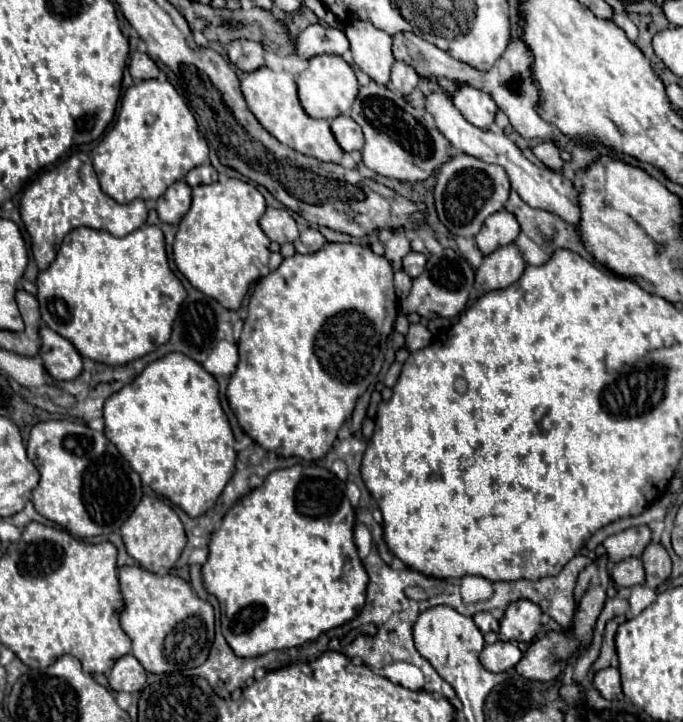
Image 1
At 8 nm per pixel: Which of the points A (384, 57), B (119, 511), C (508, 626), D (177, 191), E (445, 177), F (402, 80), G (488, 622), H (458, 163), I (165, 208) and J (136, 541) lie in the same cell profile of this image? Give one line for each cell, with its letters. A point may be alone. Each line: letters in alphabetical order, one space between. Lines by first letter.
A
B
C
D I
E H
F
G
J

